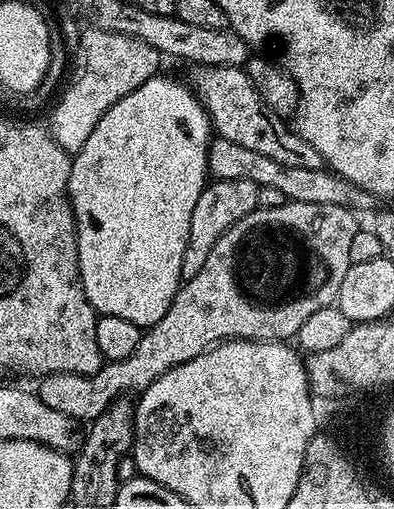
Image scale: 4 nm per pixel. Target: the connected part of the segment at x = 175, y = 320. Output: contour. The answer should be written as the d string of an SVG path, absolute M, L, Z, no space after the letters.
M282 202L266 208L259 206L251 214L244 216L225 231L223 238L215 242L203 270L195 278L184 281L178 288L167 314L159 318L157 324L144 329L139 338L139 346L127 354L125 360L110 360L102 363L101 369L93 376L80 376L70 372L53 372L40 377L35 391L40 400L51 410L67 414L78 422L92 422L126 394L140 394L151 386L167 370L191 362L208 348L220 344L222 340L276 340L289 342L303 326L304 320L315 310L330 307L343 286L343 277L349 269L351 238L355 238L359 227L358 217L350 208L343 206L319 206L315 202Z

